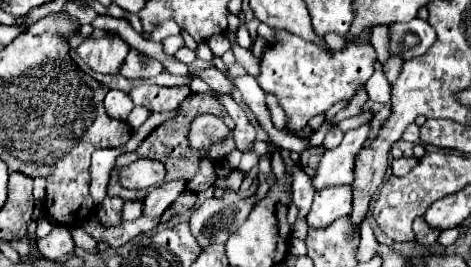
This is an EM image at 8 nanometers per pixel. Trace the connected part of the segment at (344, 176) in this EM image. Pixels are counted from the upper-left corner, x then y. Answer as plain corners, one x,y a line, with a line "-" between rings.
366,122
360,128
346,132
338,148
326,150
322,154
320,164
316,168
316,176
312,178
312,184
316,190
326,186
350,184
354,180
354,162
358,152
364,148
364,142
368,140
370,130
372,130
372,122

